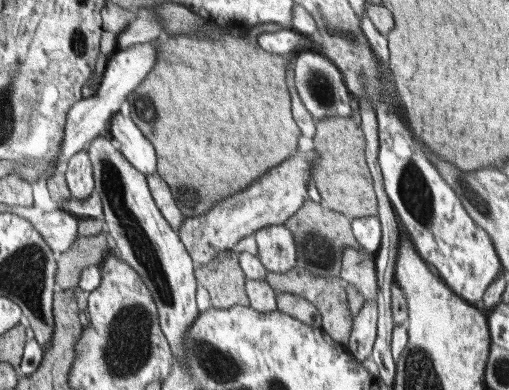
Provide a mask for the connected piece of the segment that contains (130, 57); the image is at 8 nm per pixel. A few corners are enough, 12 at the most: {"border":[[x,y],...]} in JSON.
{"border":[[154,43],[108,58],[98,92],[71,106],[55,166],[108,133],[154,66]]}

